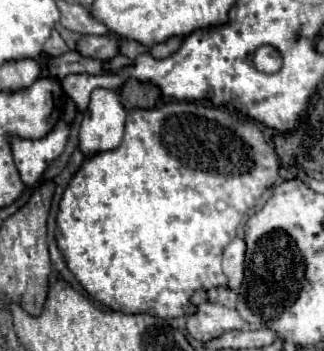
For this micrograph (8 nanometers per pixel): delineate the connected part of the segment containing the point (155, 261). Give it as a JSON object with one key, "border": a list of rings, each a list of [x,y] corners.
{"border":[[[170,101],[158,109],[130,109],[126,117],[126,133],[120,147],[86,157],[82,167],[70,181],[68,189],[64,191],[58,219],[56,219],[56,241],[66,259],[68,269],[74,273],[76,281],[84,287],[84,291],[94,301],[106,305],[112,311],[122,311],[122,313],[150,313],[162,319],[180,317],[186,313],[194,291],[212,289],[212,287],[228,289],[228,279],[222,271],[222,251],[236,237],[236,227],[244,217],[244,213],[256,205],[262,191],[268,189],[276,181],[276,177],[278,177],[278,157],[274,149],[264,141],[262,131],[248,119],[242,119],[234,113],[216,107],[204,107],[200,103],[188,103],[188,101],[182,103]]]}

